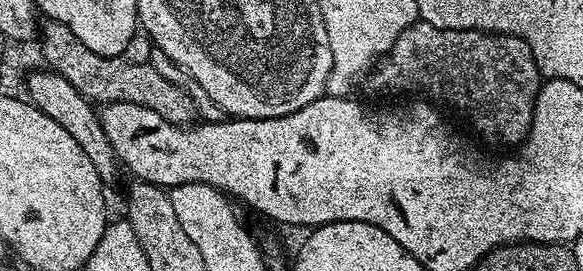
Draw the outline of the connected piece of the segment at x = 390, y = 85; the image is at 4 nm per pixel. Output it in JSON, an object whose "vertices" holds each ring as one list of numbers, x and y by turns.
{"vertices":[[421,22,408,26,400,38,387,51,385,56,374,65,365,77,364,83,374,92,410,92,422,88,423,97,443,100,470,112,470,120,490,140,503,140,510,146,517,146,525,140,532,126,534,100,544,83,532,50,524,41,515,36,502,36,498,32,478,32,472,30,444,30]]}

